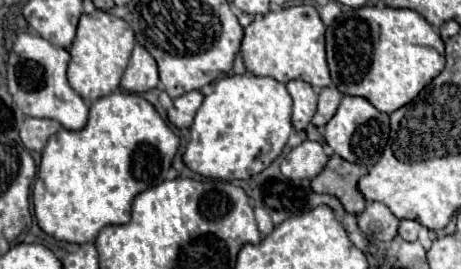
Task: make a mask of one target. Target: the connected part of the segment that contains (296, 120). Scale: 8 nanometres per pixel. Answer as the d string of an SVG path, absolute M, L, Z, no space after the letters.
M290 80L286 84L292 100L294 100L294 112L292 112L292 126L294 130L304 130L308 122L312 120L318 104L318 94L314 88L304 80Z

